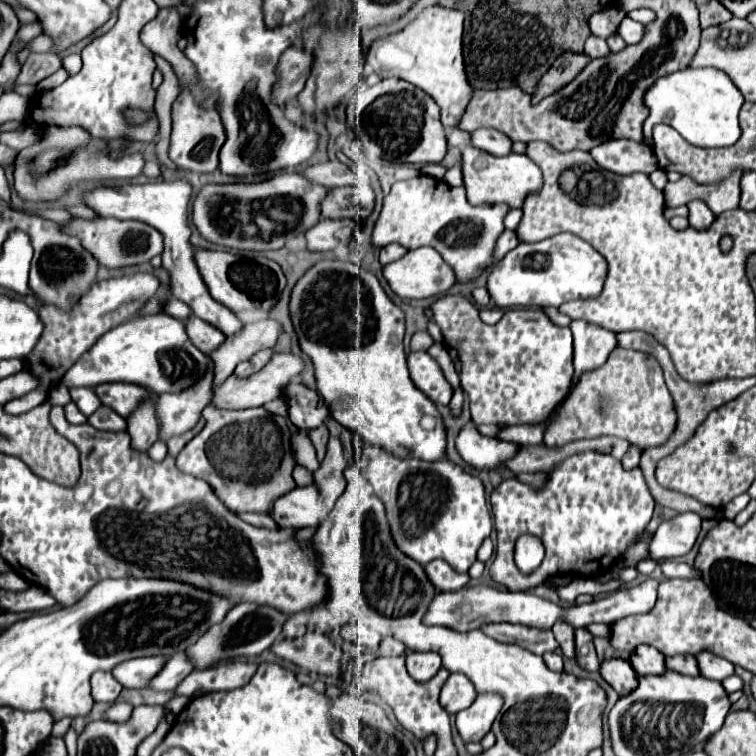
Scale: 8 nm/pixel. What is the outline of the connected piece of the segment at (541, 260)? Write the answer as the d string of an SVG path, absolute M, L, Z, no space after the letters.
M560 233L512 249L490 269L486 289L498 307L560 307L566 301L598 297L606 275L608 263L592 245L572 233Z

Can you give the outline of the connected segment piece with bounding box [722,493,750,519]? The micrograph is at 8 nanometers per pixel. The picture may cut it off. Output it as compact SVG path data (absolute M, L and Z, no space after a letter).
M742 493L742 495L738 495L738 497L734 497L724 509L722 509L722 513L724 513L724 517L726 519L734 519L746 505L748 505L748 501L750 501L750 497L748 497L748 493Z

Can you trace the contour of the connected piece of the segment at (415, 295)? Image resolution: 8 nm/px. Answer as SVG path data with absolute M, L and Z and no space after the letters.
M420 247L420 249L408 251L402 259L388 263L382 269L382 273L384 273L388 285L392 287L392 291L398 297L408 297L408 299L424 299L424 297L440 295L456 283L454 271L450 269L448 263L444 263L440 253L436 253L436 249L432 249L432 247Z

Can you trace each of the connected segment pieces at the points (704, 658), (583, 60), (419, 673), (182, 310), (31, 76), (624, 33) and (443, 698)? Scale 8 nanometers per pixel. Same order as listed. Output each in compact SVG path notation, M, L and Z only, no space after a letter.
M700 653L698 655L698 665L700 665L700 673L706 679L722 681L722 679L734 675L734 665L728 659L722 659L714 653Z
M564 53L560 55L554 65L546 71L546 75L540 79L538 89L532 95L532 103L540 103L544 97L556 93L558 89L562 89L564 85L568 85L568 81L572 81L576 77L576 73L580 73L580 69L584 69L584 65L588 65L590 57L588 55L576 55L576 53Z
M414 651L406 657L406 667L408 667L408 673L410 673L412 679L424 683L438 673L438 669L442 667L442 661L440 661L438 653L418 653L418 651Z
M172 299L172 301L168 303L168 307L166 307L166 313L172 315L172 317L176 317L176 319L186 321L186 319L192 315L192 309L190 309L190 305L184 305L182 301Z
M30 53L16 83L34 85L34 79L46 79L50 75L50 67L62 67L60 55L54 53Z
M624 17L624 21L620 23L618 31L620 31L620 37L622 37L628 45L634 45L634 43L638 43L638 41L644 37L646 27L640 25L640 23L636 23L636 21L632 21L630 17Z
M452 673L440 693L440 705L448 713L458 713L458 711L470 707L474 703L474 699L476 699L474 685L462 673Z

